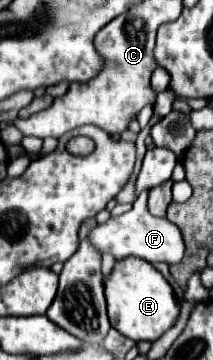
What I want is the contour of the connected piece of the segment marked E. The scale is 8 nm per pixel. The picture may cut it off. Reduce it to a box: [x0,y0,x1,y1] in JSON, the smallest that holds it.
[104,259,180,341]

